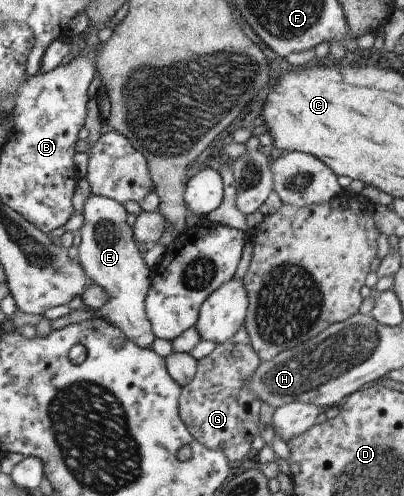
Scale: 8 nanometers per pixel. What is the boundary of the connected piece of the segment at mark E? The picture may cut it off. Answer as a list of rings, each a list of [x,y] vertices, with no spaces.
[[[102,195],[84,200],[82,226],[78,229],[80,245],[77,262],[87,280],[99,286],[106,294],[106,302],[96,312],[107,324],[118,327],[130,341],[139,347],[150,347],[154,340],[148,323],[144,302],[150,287],[149,269],[142,260],[141,249],[131,236],[126,224],[126,212],[120,203]]]

